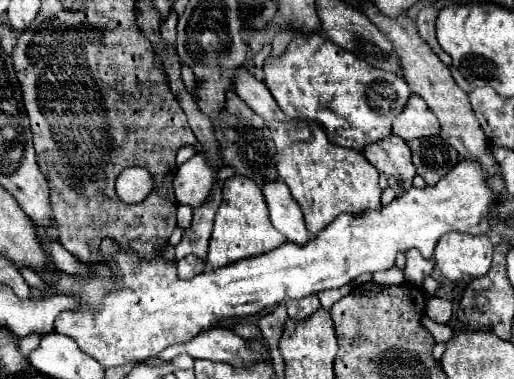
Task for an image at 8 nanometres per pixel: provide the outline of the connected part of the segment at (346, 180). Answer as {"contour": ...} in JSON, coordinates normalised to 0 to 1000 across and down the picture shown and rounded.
{"contour":[[[535,317],[525,346],[537,391],[539,459],[586,544],[605,617],[617,617],[663,559],[698,565],[714,549],[741,544],[741,496],[733,485],[737,459],[726,433],[710,422],[706,401],[648,380],[628,332],[609,317],[574,317],[566,327]]]}

